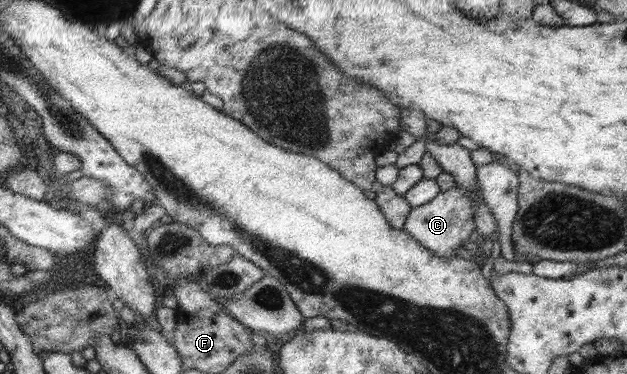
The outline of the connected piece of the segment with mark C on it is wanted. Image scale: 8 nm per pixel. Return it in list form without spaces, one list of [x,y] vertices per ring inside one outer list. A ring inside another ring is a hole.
[[[454,186],[444,192],[439,192],[430,202],[426,202],[422,206],[411,207],[402,231],[406,232],[408,236],[414,237],[424,248],[436,253],[436,256],[450,259],[454,255],[453,250],[456,247],[462,247],[462,242],[468,240],[475,229],[474,198],[479,195],[478,190],[478,186],[473,186],[473,188]]]

